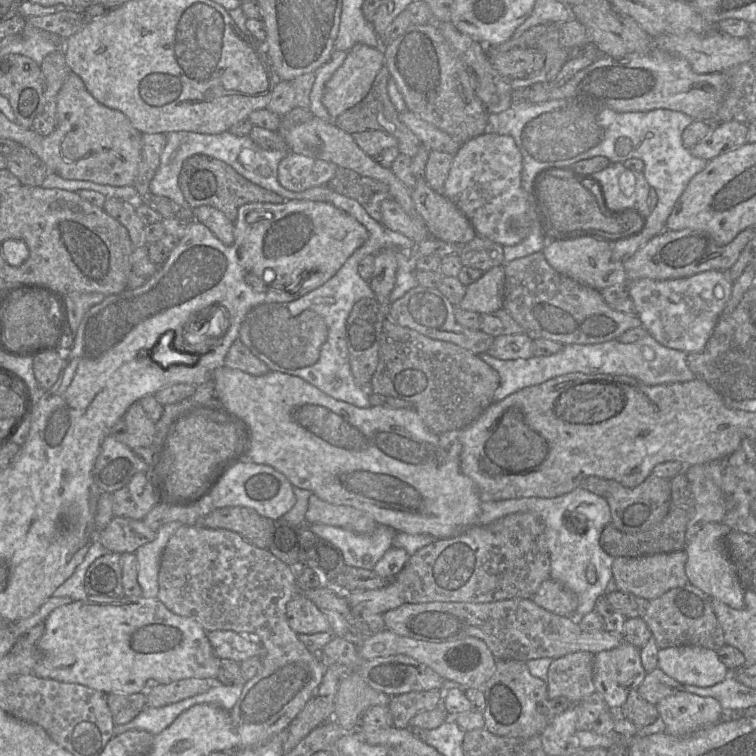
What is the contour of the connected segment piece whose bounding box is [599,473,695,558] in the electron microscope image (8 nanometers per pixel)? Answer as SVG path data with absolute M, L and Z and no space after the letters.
M685 473L671 478L671 504L667 516L653 528L639 533L625 533L608 524L601 532L599 543L601 548L613 558L644 557L655 554L666 554L683 550L686 545L686 528L688 521L694 516L695 501L689 481Z

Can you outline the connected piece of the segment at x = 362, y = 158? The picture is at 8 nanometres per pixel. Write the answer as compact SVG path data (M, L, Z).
M318 117L302 123L287 133L284 138L289 151L305 155L314 159L324 160L336 164L338 167L351 169L358 174L370 177L385 183L394 199L402 209L412 217L419 218L412 197L411 189L407 188L392 172L391 168L385 168L368 156L354 141L351 134L338 128L333 121L327 122Z

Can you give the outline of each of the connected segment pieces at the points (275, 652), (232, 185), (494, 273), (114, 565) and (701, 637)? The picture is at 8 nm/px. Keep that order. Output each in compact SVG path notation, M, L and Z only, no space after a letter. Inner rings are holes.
M183 525L170 537L163 551L158 574L160 600L172 613L189 617L207 632L230 630L256 634L265 650L256 675L243 684L241 695L230 718L239 737L238 748L254 747L286 730L320 686L325 665L318 654L309 652L289 626L286 605L298 592L296 573L268 549L258 548L236 532L202 525Z
M203 154L190 156L183 162L178 175L178 184L188 207L191 209L201 205L215 207L232 223L237 219L238 208L244 204L251 202L279 204L289 201L246 179L227 163Z
M499 265L483 273L482 277L466 287L464 298L458 307L478 314L494 313L503 308L505 267Z
M108 552L88 567L84 586L88 596L124 597L119 553Z
M689 583L649 601L642 619L650 629L659 649L697 646L717 652L725 645L723 630L713 611L711 598Z

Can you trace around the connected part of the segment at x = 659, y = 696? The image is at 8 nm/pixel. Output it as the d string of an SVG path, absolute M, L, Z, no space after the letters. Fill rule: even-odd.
M656 668L646 674L637 691L647 702L657 705L664 698L684 691L684 685Z

